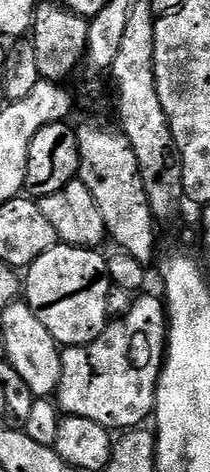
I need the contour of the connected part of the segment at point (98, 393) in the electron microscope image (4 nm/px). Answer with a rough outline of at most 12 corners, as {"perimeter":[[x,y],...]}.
{"perimeter":[[161,298],[62,351],[56,402],[111,432],[153,416]]}

